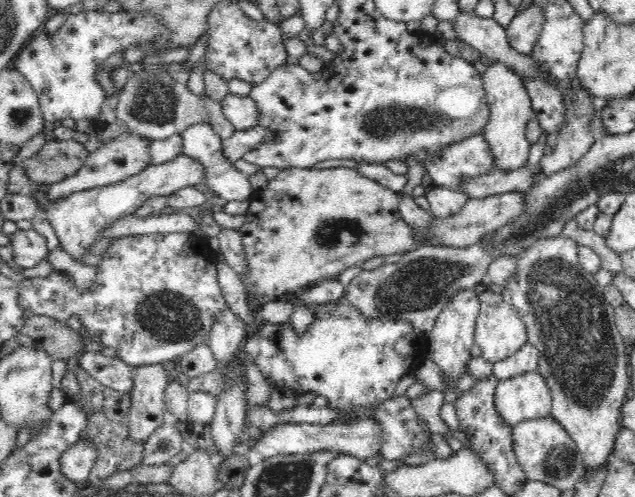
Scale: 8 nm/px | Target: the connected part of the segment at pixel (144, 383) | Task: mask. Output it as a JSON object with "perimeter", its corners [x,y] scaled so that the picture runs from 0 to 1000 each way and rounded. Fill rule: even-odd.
{"perimeter":[[[257,732],[214,738],[214,761],[206,789],[203,825],[205,879],[214,887],[235,883],[235,877],[260,847],[260,785],[268,773]]]}

